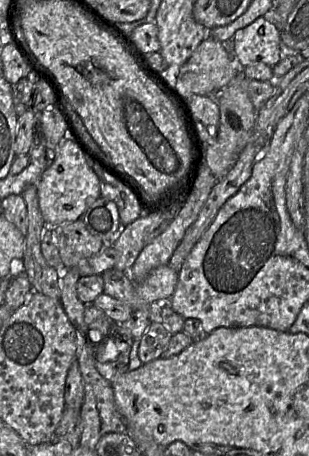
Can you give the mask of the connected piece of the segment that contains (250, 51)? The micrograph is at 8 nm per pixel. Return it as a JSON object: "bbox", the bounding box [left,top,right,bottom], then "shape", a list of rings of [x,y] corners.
{"bbox":[232,16,281,67],"shape":[[[263,16],[237,30],[232,39],[243,67],[255,63],[273,67],[281,60],[280,30]]]}

